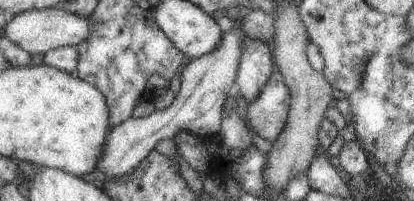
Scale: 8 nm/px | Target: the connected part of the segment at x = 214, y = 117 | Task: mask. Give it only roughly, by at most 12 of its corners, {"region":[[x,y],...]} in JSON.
{"region":[[244,31],[189,60],[167,108],[109,129],[105,176],[135,169],[159,139],[219,133]]}

